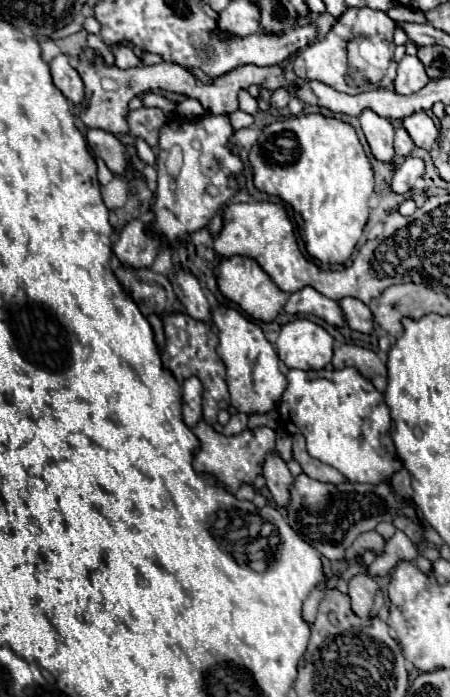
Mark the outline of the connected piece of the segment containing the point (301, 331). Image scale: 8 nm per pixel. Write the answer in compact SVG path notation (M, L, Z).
M299 318L281 328L275 348L285 368L323 370L333 356L333 338L315 322Z

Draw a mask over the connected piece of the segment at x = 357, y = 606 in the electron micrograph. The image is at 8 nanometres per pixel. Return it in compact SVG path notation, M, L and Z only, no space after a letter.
M357 574L349 582L351 610L359 617L373 618L385 605L379 584L369 574Z

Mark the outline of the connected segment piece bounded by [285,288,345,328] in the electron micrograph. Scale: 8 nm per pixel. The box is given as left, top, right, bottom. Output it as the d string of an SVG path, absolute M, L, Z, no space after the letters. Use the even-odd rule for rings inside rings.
M303 288L295 294L291 294L287 304L285 304L285 312L289 312L289 314L313 314L331 326L337 326L337 328L345 326L345 314L341 312L341 306L335 300L319 294L313 288Z

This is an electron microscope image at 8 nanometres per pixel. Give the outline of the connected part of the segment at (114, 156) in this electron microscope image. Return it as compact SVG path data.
M89 130L87 144L93 150L93 154L99 156L107 164L107 168L113 174L123 174L127 170L127 166L129 166L127 148L117 136L113 136L105 130Z

